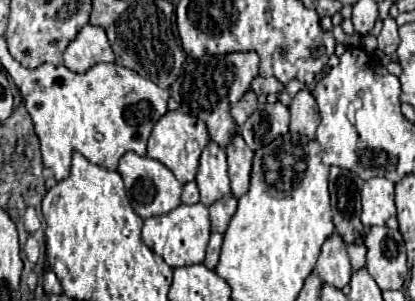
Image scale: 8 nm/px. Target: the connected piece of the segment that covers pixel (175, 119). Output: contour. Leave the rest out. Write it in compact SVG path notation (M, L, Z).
M167 112L155 124L155 128L151 132L151 138L147 144L147 156L165 164L181 184L187 184L187 182L195 180L197 160L199 160L201 152L205 150L205 144L209 144L209 134L207 134L203 120L183 114L183 112Z

